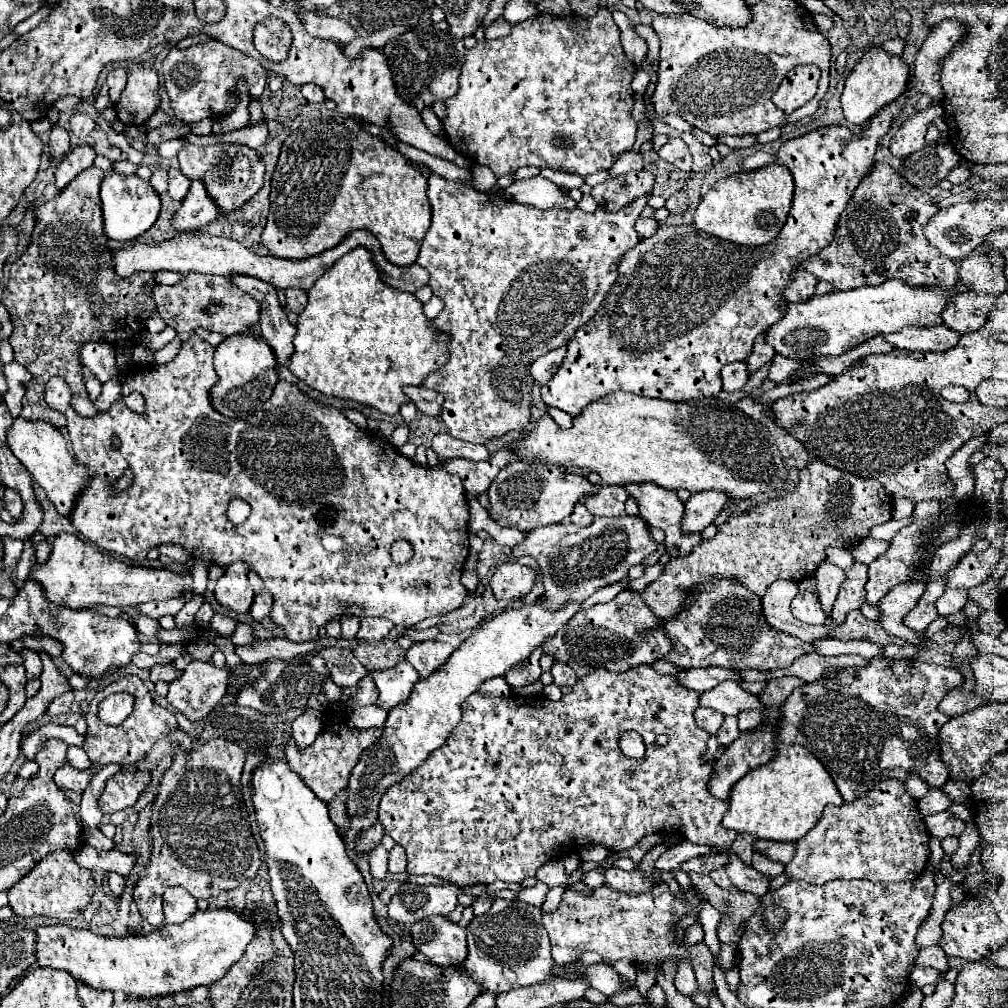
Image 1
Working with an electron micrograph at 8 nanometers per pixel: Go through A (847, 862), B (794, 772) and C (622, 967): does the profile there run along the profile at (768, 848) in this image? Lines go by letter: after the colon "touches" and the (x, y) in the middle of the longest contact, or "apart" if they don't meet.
A: touches (794, 854)
B: touches (776, 840)
C: apart

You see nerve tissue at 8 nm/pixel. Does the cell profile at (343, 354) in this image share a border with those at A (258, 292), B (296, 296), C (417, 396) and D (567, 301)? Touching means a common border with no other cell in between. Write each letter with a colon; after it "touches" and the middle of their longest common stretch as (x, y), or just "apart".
A: touches (293, 343)
B: touches (306, 304)
C: touches (408, 386)
D: touches (446, 350)

